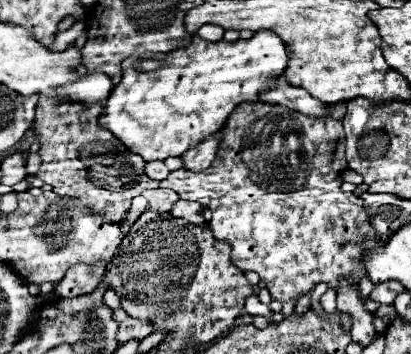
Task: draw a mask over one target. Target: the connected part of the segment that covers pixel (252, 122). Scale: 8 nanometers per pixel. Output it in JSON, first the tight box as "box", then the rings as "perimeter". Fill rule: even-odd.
{"box":[160,104,376,300],"perimeter":[[[244,104],[224,122],[220,130],[222,140],[210,168],[196,174],[176,170],[160,182],[162,188],[174,190],[182,200],[194,200],[212,210],[208,226],[218,240],[230,242],[230,260],[242,272],[254,270],[266,282],[266,288],[276,300],[296,300],[318,282],[326,282],[334,288],[338,276],[350,276],[354,280],[362,280],[362,276],[366,276],[366,268],[360,258],[362,252],[374,244],[376,232],[368,220],[362,198],[340,190],[340,176],[346,170],[342,130],[344,114],[344,104],[336,104],[334,116],[326,116],[326,120],[310,120],[310,116],[272,104]]]}

